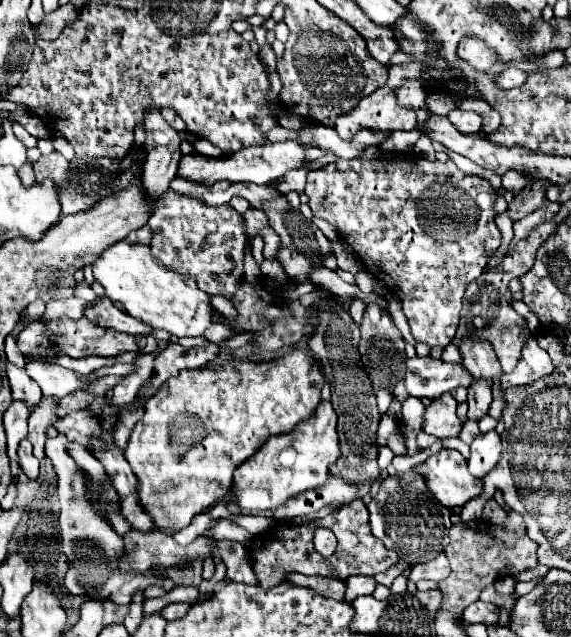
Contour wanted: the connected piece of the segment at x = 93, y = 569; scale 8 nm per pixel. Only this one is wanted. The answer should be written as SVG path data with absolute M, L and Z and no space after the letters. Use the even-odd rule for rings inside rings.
M58 435L54 439L47 439L45 454L52 461L56 475L58 475L58 499L60 499L60 543L68 557L68 573L64 577L64 587L70 595L80 597L92 597L100 601L114 601L120 605L128 605L130 595L136 593L136 589L146 589L152 583L162 585L162 577L154 577L152 571L148 573L122 573L118 567L118 559L122 553L114 553L114 545L124 543L106 517L98 511L98 503L90 497L90 493L84 487L84 471L74 463L74 459L66 453L66 437ZM80 555L80 557L70 557ZM114 567L114 575L112 575Z

